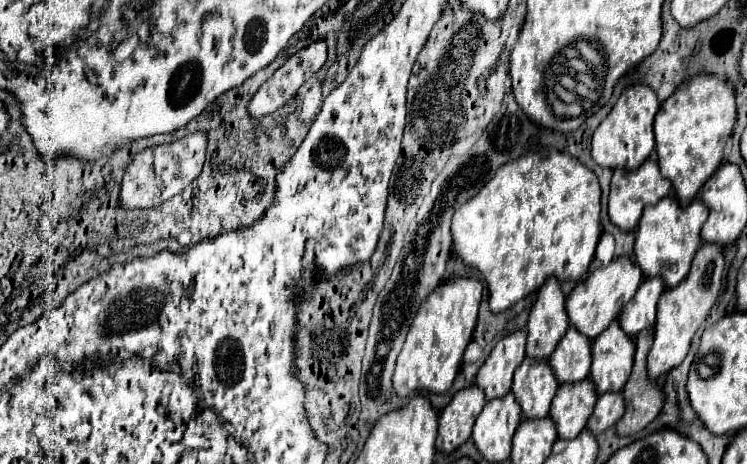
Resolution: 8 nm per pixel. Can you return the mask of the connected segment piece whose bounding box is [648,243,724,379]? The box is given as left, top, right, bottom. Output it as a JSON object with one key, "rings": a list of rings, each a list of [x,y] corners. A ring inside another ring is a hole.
{"rings":[[[702,243],[698,249],[692,269],[678,287],[666,289],[658,301],[658,317],[656,317],[656,331],[654,331],[654,343],[648,353],[648,375],[650,379],[658,379],[666,375],[672,367],[680,365],[690,349],[690,339],[694,337],[696,329],[704,323],[708,311],[718,299],[720,287],[722,287],[722,271],[724,271],[724,255],[720,245]]]}

